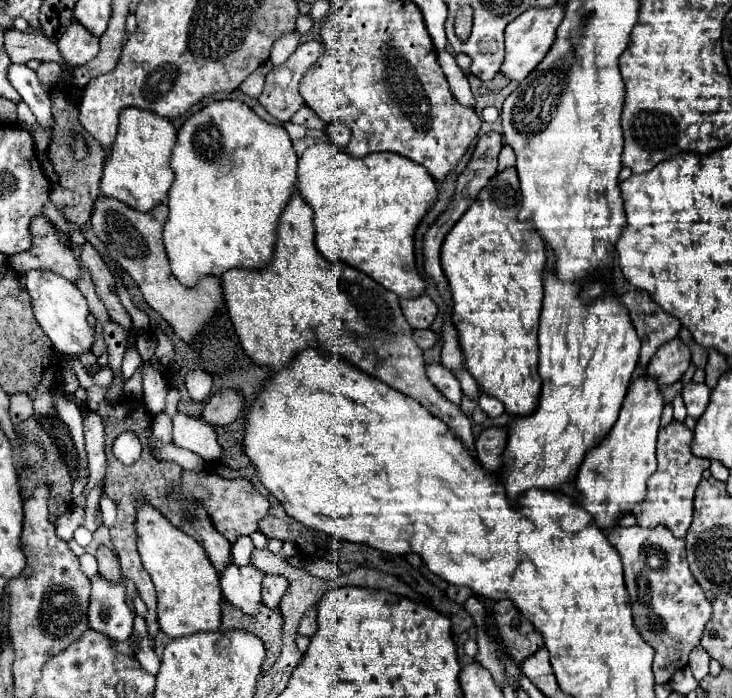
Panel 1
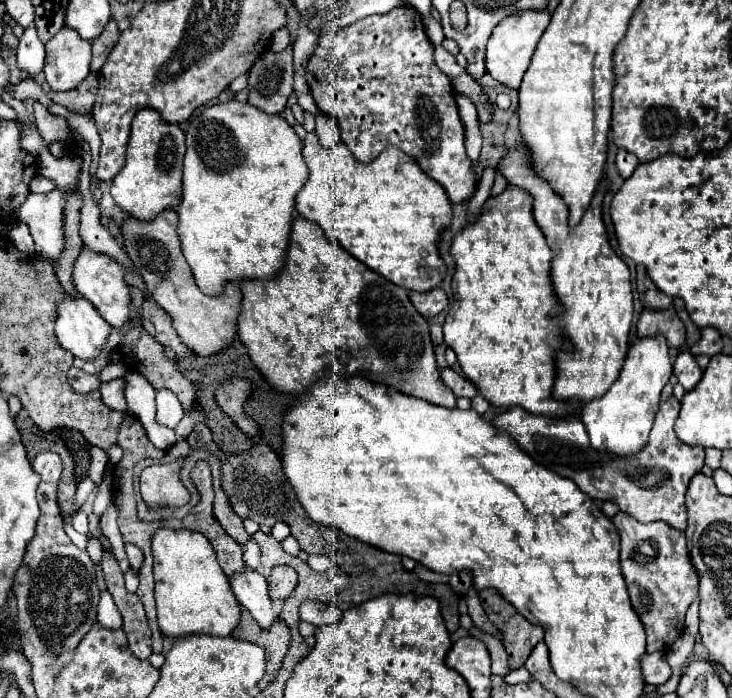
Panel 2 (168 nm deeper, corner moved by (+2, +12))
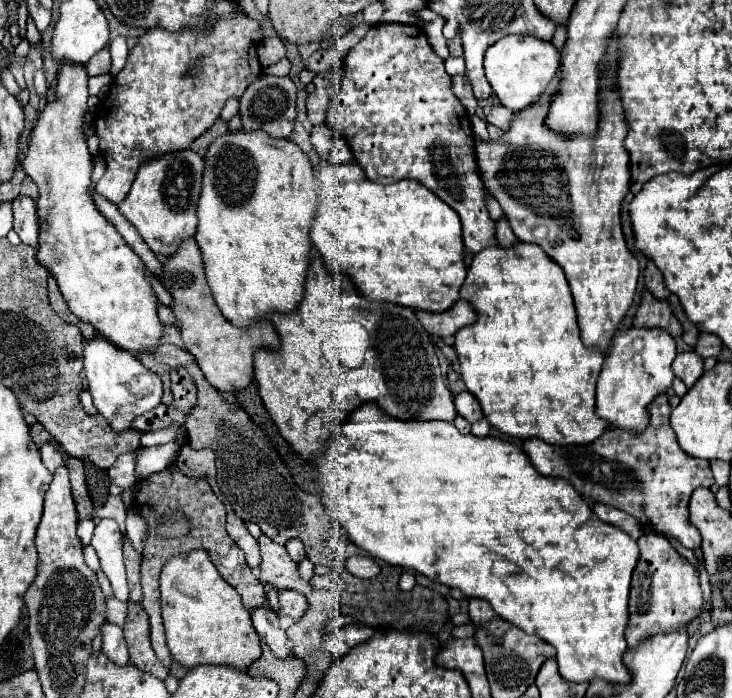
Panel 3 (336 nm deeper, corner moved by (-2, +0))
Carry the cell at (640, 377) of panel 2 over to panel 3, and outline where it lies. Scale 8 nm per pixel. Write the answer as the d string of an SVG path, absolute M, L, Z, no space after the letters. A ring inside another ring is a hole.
M631 328L619 330L617 338L611 344L611 350L605 356L603 370L597 384L597 406L595 414L609 424L609 428L625 430L633 436L639 436L651 420L649 406L651 402L667 392L673 384L673 358L675 358L675 340L665 330L653 328Z

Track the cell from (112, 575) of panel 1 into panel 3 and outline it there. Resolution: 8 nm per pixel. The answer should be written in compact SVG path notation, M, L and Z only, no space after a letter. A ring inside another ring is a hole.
M127 602L129 610L127 610L127 618L125 618L125 640L129 646L129 660L131 664L137 664L137 668L141 668L143 672L151 672L153 676L165 680L165 676L169 674L169 670L157 660L153 648L151 648L151 640L149 640L149 618L143 610L141 604L137 602Z

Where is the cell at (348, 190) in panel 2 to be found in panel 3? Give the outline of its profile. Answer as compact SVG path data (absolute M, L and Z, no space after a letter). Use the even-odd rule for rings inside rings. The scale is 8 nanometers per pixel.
M319 124L313 128L311 132L311 144L315 148L315 152L319 154L319 166L317 166L317 172L315 172L315 178L319 180L319 192L317 192L317 212L315 212L315 220L311 224L311 242L313 246L317 248L317 252L321 254L321 260L325 262L327 270L333 272L333 274L347 274L359 288L359 292L365 294L365 298L369 300L385 300L385 302L395 302L395 304L401 304L401 306L409 306L409 308L415 308L415 310L427 310L427 312L443 312L447 308L451 308L457 300L459 300L459 288L465 280L465 264L463 264L463 238L461 238L461 222L459 222L459 216L457 212L447 206L441 198L437 198L433 192L429 192L423 184L419 184L417 180L397 180L393 184L373 184L365 178L363 170L355 164L355 162L347 162L347 164L331 164L327 158L331 154L331 128L327 124Z

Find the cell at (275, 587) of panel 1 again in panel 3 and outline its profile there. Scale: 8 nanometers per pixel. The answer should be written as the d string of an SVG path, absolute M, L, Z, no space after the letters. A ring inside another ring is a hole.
M279 590L279 614L289 616L293 620L299 620L307 608L307 600L303 594L295 590Z

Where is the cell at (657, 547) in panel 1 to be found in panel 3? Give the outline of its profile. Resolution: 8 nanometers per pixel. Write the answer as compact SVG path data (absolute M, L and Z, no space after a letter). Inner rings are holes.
M645 532L639 540L639 562L631 578L631 598L629 598L629 628L627 644L635 648L661 632L673 632L685 628L701 610L701 588L691 564L673 548L673 544L655 532Z

